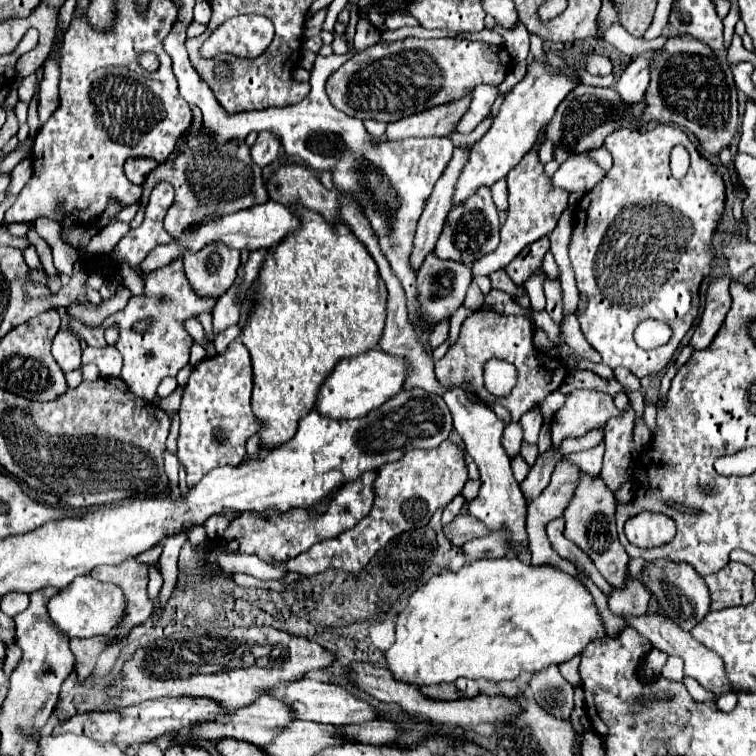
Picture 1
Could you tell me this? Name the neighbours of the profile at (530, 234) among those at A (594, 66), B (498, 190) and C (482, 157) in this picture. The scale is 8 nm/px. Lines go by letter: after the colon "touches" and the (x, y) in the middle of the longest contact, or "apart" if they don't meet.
A: apart
B: touches (508, 194)
C: touches (520, 160)

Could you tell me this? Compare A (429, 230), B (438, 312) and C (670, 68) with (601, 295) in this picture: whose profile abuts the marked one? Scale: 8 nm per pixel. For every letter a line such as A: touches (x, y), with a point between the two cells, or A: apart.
A: apart
B: apart
C: touches (672, 125)

